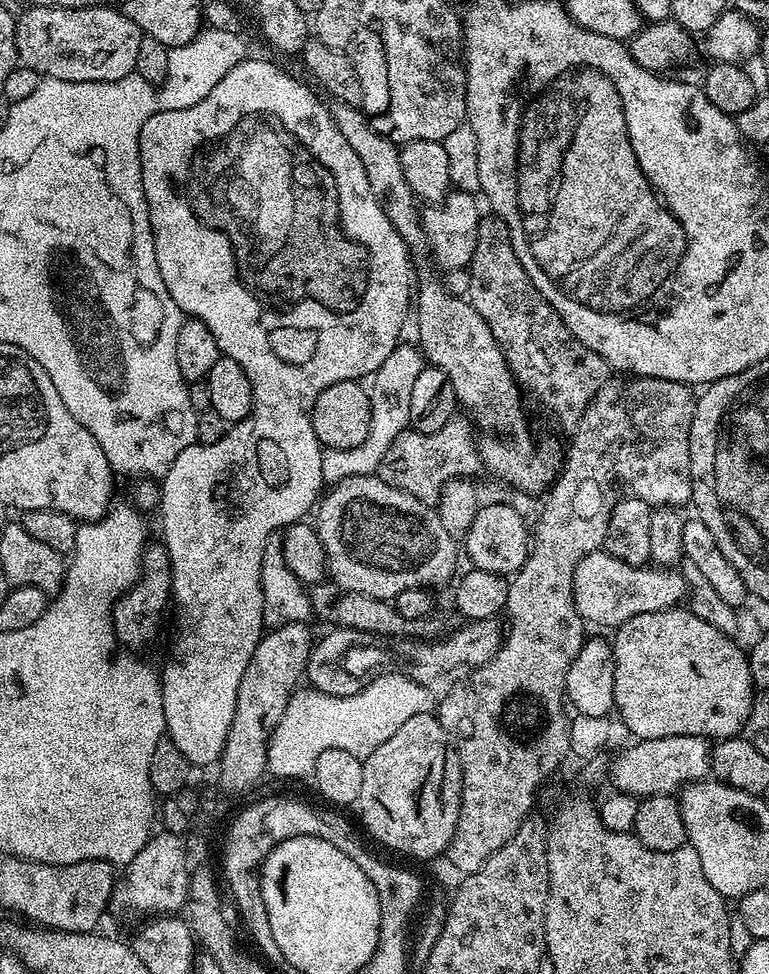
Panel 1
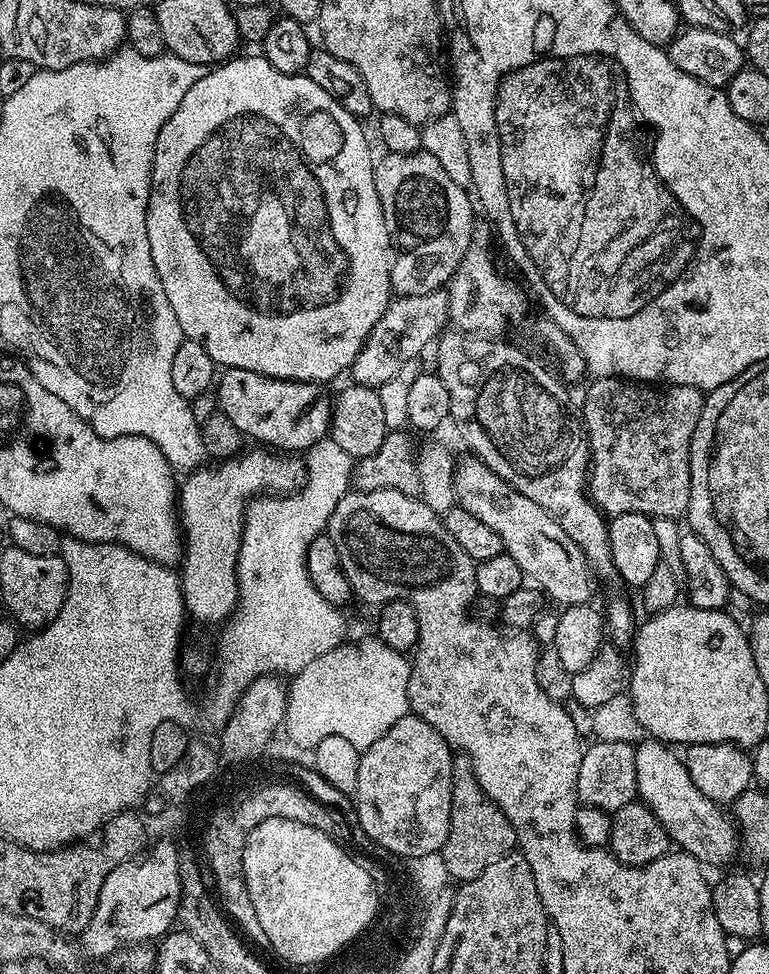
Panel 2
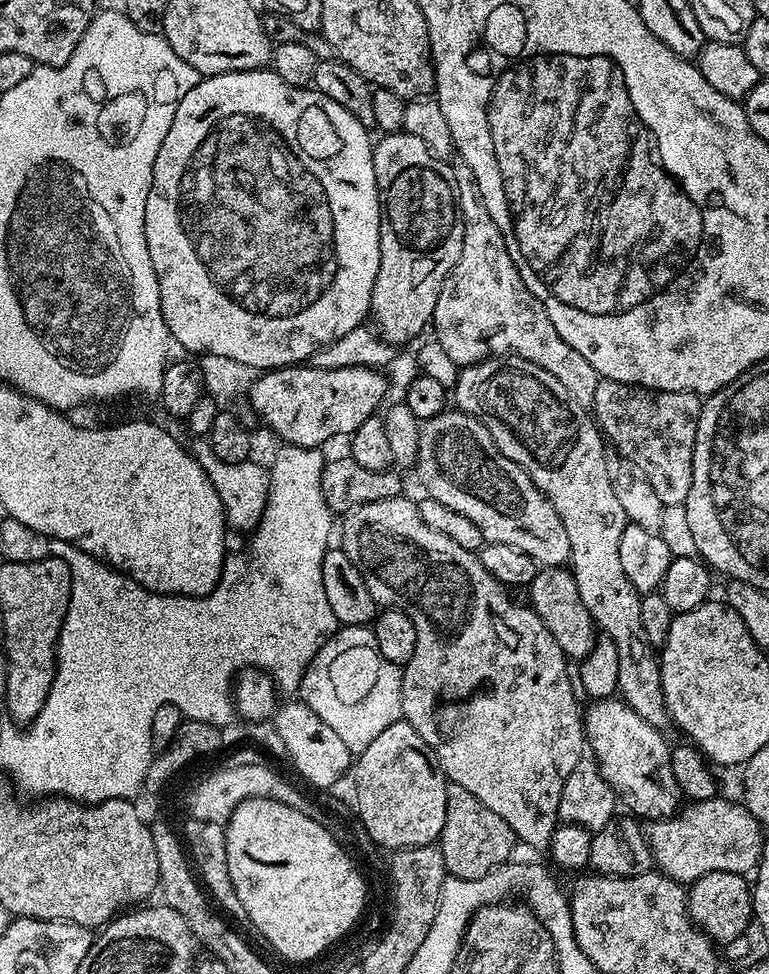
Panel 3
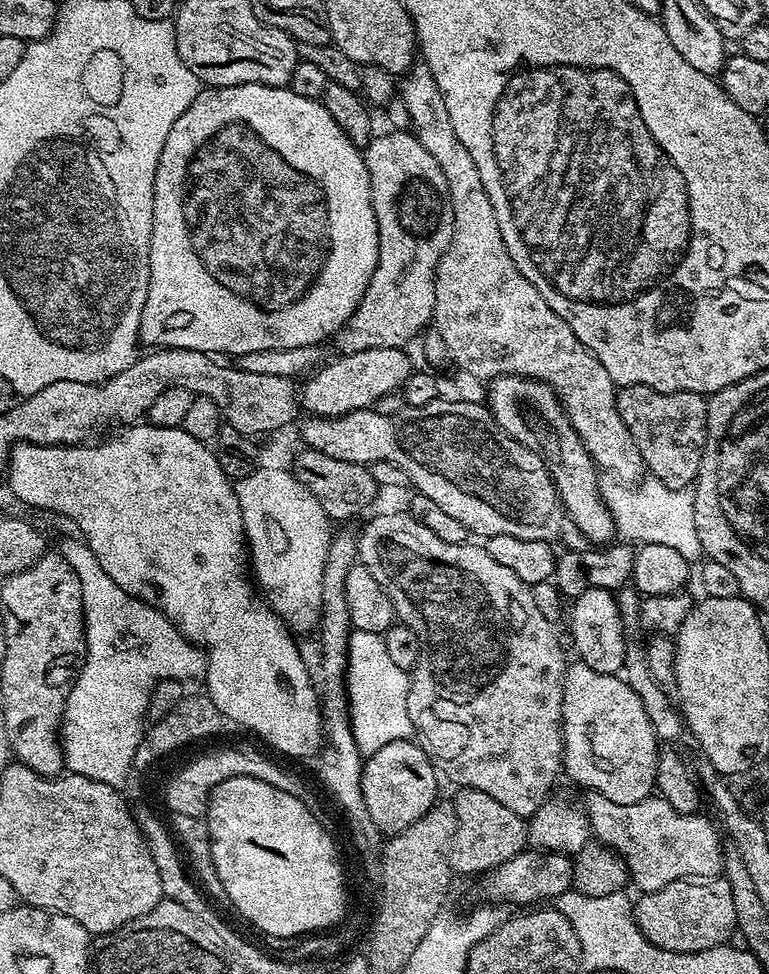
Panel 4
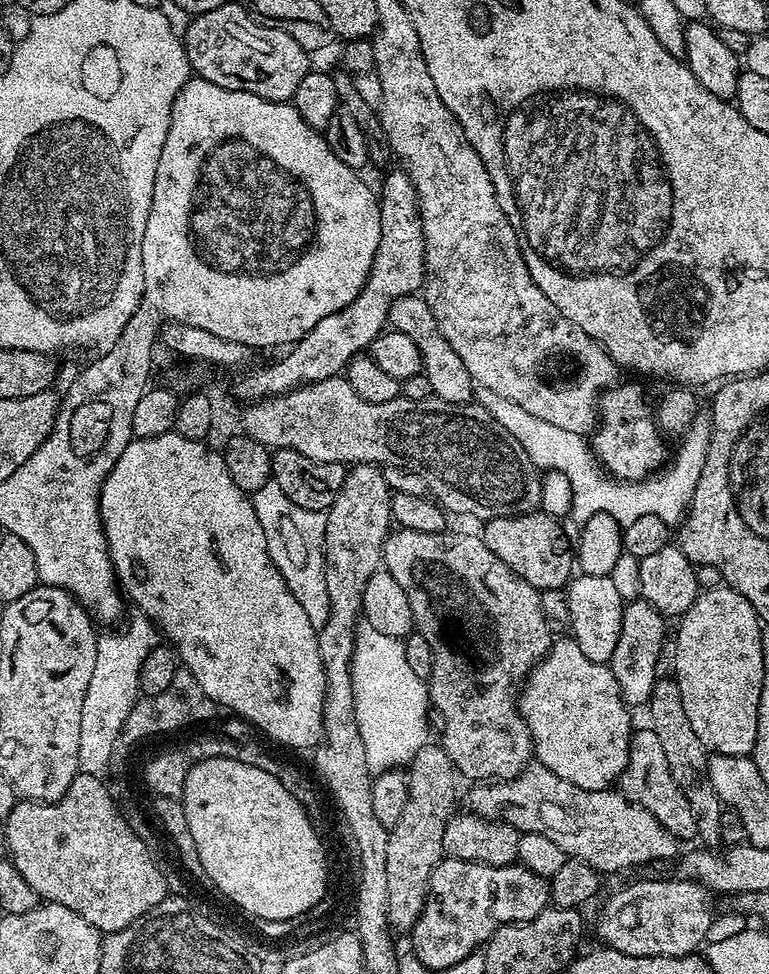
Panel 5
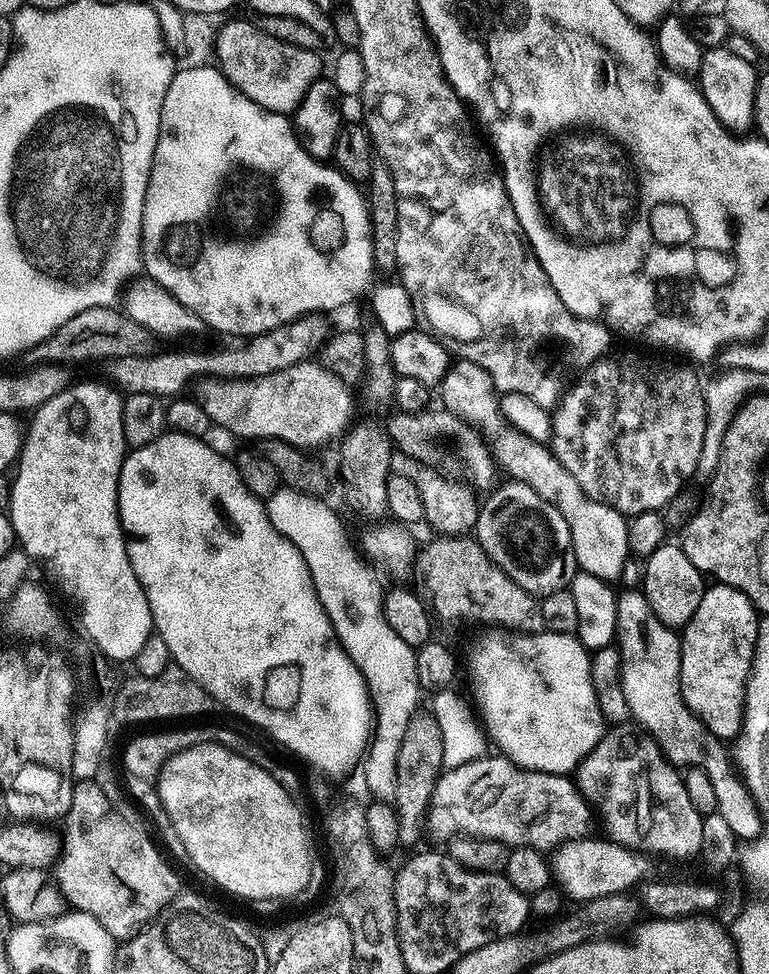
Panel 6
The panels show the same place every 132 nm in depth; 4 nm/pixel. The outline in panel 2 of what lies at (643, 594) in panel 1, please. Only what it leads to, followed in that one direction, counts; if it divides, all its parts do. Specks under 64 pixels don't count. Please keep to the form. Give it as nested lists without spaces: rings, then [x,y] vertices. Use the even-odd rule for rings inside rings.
[[[471,454],[465,457],[465,460],[455,461],[456,498],[459,507],[470,510],[474,518],[486,522],[486,526],[490,526],[490,530],[494,530],[494,534],[502,538],[504,551],[510,558],[514,558],[514,562],[518,562],[518,566],[522,566],[525,577],[547,599],[549,596],[550,599],[557,600],[560,606],[589,603],[592,591],[598,584],[587,558],[570,535],[562,530],[562,526],[549,512],[538,506],[538,502],[530,502],[530,498],[514,490],[478,457]]]

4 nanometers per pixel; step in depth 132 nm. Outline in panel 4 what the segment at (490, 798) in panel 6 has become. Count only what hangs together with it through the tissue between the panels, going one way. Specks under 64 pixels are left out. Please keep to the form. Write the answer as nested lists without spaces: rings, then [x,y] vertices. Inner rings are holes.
[[[597,792],[587,798],[591,835],[622,857],[631,883],[637,884],[641,893],[662,890],[662,886],[670,886],[670,882],[721,875],[724,862],[722,836],[717,825],[712,825],[704,814],[682,814],[659,794],[630,806],[610,802],[610,798],[602,798]]]

